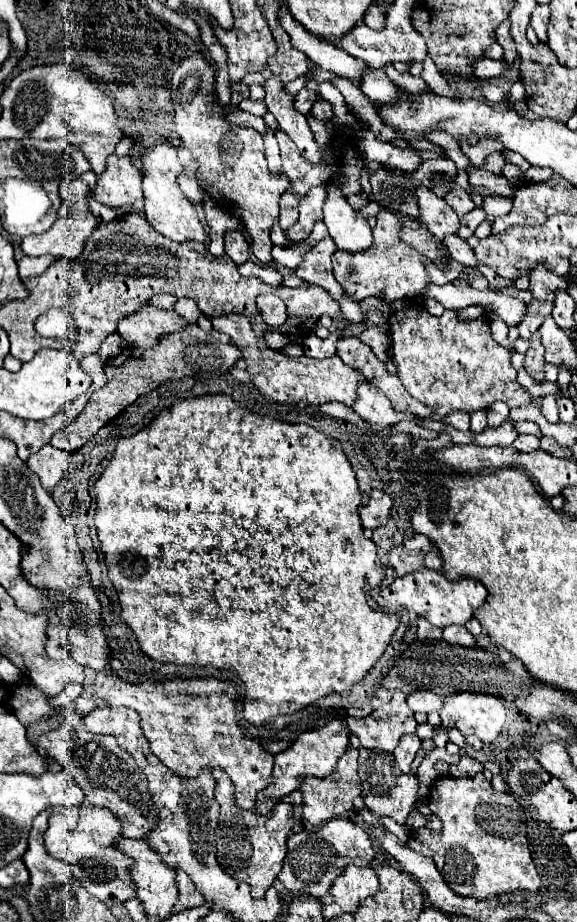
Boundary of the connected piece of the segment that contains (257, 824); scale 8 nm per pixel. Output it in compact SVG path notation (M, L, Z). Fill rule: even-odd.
M214 770L216 778L216 792L214 796L218 798L220 804L220 822L216 828L216 848L218 848L218 864L222 870L236 880L244 880L252 888L254 898L264 898L266 890L272 886L276 876L282 870L282 862L286 856L286 840L288 834L294 826L294 816L292 816L292 806L288 802L278 802L272 812L264 816L256 816L254 810L242 810L234 804L234 796L230 790L230 778Z

